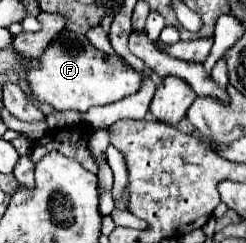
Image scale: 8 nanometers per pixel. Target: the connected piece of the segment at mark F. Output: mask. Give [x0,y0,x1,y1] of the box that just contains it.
[27,30,145,112]

